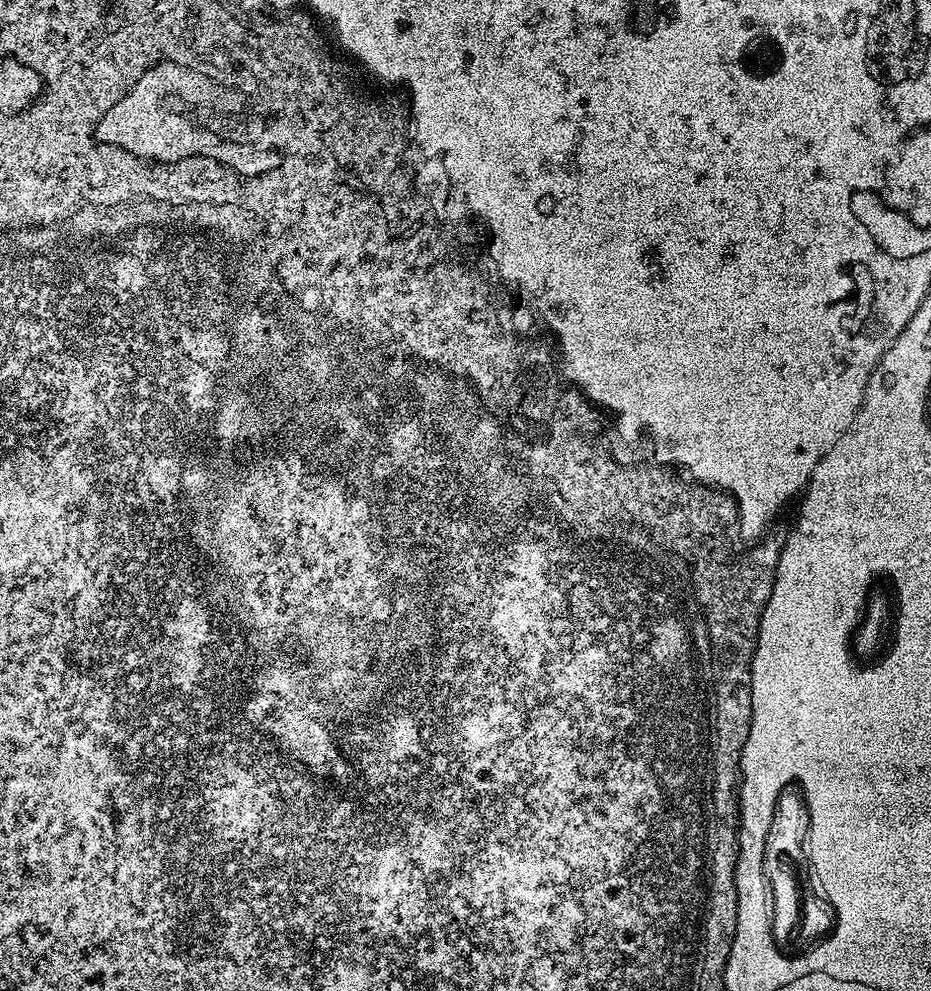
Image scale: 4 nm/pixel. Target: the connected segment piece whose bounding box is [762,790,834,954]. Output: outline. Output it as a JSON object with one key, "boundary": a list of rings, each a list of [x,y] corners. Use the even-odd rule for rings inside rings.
{"boundary":[[[785,790],[778,798],[774,806],[774,814],[770,818],[766,842],[762,845],[762,867],[768,879],[768,886],[772,889],[772,937],[776,939],[777,948],[789,954],[803,953],[809,947],[808,941],[813,941],[812,943],[819,941],[829,931],[834,920],[829,905],[821,897],[820,901],[816,897],[815,890],[812,889],[814,880],[810,875],[810,860],[806,855],[807,839],[808,803],[804,801],[799,791]]]}

